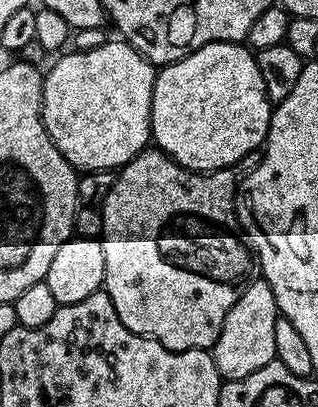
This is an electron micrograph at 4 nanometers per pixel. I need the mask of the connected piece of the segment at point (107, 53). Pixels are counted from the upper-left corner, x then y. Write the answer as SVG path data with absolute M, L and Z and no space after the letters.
M106 39L105 44L95 46L95 50L69 50L58 55L53 69L43 76L41 121L45 123L47 134L59 154L63 154L69 165L82 173L120 170L139 153L146 151L151 140L151 102L153 83L157 77L155 65L124 39L116 39Z

